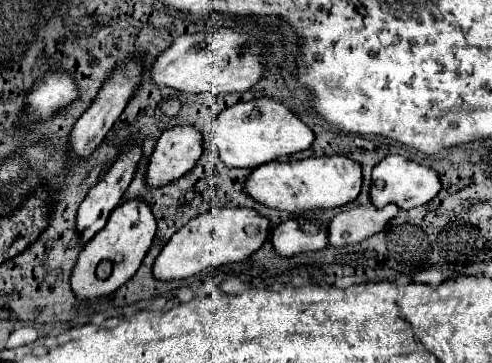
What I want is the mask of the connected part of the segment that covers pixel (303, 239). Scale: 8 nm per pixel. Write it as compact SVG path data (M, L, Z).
M287 219L271 231L271 243L283 257L291 257L303 251L317 251L327 247L327 223L317 235L307 235L297 219Z

